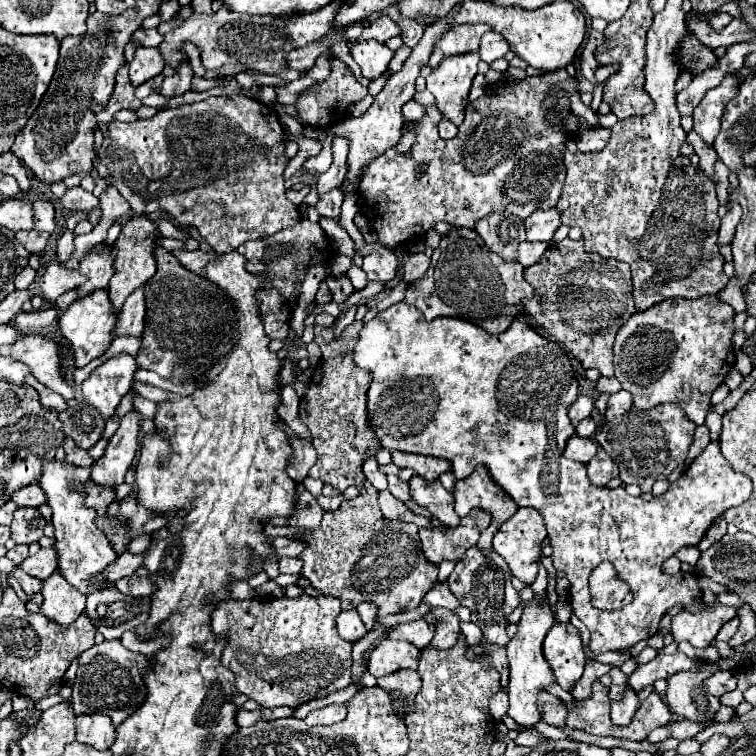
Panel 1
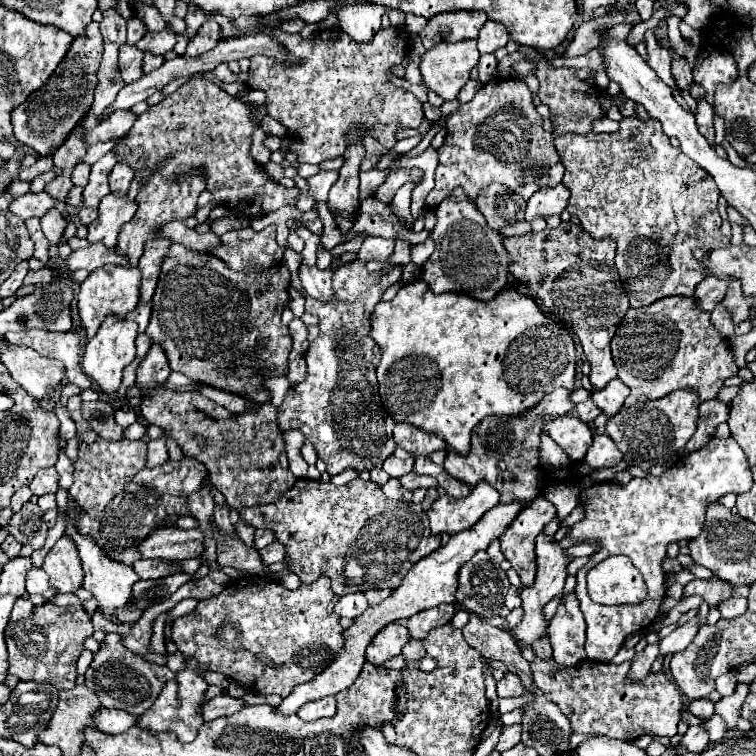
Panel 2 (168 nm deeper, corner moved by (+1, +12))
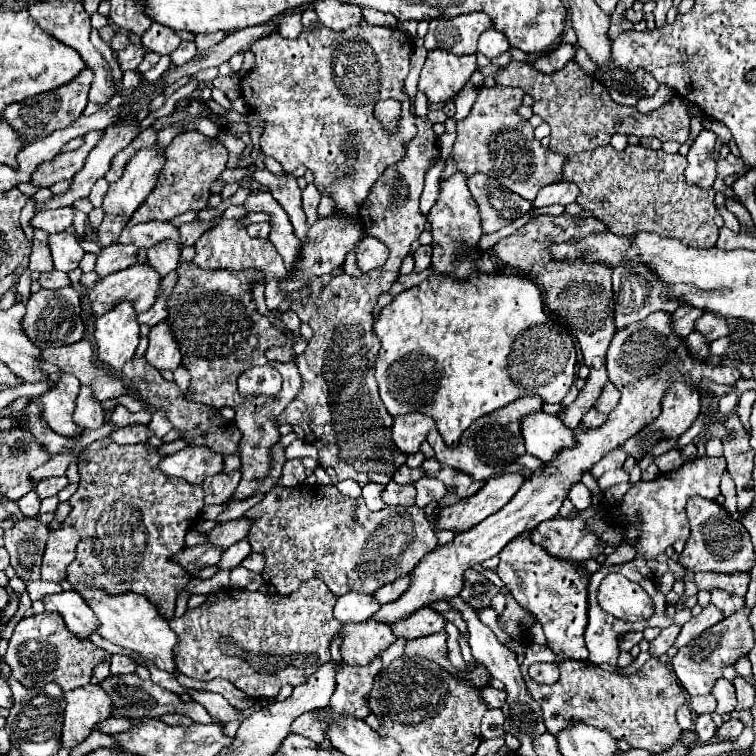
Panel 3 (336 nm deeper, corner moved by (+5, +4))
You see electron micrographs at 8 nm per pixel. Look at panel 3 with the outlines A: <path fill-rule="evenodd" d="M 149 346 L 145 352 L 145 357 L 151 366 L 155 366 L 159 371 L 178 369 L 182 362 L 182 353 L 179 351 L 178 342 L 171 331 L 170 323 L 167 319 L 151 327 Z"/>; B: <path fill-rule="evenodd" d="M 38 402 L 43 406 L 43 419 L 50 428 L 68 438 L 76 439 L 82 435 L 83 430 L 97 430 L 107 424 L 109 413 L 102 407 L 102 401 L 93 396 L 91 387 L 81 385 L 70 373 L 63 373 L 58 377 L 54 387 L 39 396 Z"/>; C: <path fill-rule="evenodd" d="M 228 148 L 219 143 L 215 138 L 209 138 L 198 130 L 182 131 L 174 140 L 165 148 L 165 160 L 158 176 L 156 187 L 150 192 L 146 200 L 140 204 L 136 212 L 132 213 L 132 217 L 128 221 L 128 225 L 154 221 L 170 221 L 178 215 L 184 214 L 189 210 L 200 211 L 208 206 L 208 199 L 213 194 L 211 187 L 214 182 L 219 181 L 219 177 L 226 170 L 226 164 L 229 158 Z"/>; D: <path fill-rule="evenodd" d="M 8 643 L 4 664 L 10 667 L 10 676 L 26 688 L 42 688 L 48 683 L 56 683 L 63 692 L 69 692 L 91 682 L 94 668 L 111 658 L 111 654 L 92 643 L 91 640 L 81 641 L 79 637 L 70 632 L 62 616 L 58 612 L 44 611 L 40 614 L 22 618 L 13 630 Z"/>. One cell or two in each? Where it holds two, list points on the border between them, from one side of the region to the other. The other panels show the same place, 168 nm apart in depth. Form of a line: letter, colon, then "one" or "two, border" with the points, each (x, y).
A: one
B: two, border (81, 385), (75, 401), (72, 418), (83, 429)
C: one
D: one

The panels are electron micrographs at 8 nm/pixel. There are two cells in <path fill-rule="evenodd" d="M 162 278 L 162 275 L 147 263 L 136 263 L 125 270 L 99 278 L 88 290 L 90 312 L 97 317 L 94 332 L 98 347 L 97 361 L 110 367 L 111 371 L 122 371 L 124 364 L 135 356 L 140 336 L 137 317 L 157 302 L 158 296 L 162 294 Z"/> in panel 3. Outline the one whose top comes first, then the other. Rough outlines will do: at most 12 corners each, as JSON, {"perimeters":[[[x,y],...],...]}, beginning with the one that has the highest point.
{"perimeters":[[[147,263],[114,272],[88,290],[96,317],[129,300],[144,313],[162,294]],[[126,300],[97,317],[97,361],[122,371],[135,356],[138,316]]]}

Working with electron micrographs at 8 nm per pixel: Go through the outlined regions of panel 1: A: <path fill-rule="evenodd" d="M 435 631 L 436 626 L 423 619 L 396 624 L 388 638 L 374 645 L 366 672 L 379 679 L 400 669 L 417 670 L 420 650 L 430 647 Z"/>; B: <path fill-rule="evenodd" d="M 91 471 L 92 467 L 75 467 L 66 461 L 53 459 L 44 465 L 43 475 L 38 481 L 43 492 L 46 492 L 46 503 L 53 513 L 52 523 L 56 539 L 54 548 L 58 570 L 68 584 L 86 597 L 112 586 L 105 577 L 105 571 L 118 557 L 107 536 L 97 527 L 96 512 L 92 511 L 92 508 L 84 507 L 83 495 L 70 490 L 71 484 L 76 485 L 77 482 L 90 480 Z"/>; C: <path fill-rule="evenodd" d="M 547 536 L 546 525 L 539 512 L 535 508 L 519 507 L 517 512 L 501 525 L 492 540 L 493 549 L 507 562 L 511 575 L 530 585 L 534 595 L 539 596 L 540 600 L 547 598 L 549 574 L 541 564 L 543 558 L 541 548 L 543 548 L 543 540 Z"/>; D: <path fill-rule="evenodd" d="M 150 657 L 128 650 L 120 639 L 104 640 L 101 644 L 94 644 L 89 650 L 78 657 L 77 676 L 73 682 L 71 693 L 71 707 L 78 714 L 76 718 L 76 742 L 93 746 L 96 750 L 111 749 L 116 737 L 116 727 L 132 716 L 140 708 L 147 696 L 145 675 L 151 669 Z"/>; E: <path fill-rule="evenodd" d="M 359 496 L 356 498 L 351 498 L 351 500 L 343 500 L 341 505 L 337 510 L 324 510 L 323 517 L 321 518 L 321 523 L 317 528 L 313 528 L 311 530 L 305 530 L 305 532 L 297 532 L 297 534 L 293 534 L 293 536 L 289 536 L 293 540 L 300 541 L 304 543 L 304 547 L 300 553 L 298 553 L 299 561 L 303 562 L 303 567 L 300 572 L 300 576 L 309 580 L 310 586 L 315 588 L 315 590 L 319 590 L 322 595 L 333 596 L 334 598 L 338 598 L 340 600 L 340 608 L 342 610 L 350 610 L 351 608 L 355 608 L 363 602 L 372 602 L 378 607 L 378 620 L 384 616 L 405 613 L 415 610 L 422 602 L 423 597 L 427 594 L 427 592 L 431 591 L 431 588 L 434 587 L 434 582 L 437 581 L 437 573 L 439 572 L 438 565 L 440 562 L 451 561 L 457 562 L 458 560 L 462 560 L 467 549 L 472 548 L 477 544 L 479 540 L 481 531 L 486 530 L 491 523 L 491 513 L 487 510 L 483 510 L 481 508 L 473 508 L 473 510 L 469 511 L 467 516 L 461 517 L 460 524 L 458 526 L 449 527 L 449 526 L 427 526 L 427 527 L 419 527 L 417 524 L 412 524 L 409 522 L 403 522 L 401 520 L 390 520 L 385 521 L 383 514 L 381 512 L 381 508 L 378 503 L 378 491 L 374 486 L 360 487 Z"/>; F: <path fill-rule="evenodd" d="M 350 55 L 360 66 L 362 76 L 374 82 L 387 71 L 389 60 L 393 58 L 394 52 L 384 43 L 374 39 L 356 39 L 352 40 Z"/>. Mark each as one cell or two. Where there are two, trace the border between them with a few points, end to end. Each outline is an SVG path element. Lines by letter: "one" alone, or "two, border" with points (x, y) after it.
A: two, border (389, 637), (404, 639), (412, 643), (419, 650)
B: one
C: two, border (541, 555), (536, 560), (537, 571), (530, 585)
D: two, border (78, 715), (81, 713), (101, 712), (106, 714), (116, 726)
E: two, border (420, 527), (418, 536), (422, 551), (430, 561), (437, 565)
F: one

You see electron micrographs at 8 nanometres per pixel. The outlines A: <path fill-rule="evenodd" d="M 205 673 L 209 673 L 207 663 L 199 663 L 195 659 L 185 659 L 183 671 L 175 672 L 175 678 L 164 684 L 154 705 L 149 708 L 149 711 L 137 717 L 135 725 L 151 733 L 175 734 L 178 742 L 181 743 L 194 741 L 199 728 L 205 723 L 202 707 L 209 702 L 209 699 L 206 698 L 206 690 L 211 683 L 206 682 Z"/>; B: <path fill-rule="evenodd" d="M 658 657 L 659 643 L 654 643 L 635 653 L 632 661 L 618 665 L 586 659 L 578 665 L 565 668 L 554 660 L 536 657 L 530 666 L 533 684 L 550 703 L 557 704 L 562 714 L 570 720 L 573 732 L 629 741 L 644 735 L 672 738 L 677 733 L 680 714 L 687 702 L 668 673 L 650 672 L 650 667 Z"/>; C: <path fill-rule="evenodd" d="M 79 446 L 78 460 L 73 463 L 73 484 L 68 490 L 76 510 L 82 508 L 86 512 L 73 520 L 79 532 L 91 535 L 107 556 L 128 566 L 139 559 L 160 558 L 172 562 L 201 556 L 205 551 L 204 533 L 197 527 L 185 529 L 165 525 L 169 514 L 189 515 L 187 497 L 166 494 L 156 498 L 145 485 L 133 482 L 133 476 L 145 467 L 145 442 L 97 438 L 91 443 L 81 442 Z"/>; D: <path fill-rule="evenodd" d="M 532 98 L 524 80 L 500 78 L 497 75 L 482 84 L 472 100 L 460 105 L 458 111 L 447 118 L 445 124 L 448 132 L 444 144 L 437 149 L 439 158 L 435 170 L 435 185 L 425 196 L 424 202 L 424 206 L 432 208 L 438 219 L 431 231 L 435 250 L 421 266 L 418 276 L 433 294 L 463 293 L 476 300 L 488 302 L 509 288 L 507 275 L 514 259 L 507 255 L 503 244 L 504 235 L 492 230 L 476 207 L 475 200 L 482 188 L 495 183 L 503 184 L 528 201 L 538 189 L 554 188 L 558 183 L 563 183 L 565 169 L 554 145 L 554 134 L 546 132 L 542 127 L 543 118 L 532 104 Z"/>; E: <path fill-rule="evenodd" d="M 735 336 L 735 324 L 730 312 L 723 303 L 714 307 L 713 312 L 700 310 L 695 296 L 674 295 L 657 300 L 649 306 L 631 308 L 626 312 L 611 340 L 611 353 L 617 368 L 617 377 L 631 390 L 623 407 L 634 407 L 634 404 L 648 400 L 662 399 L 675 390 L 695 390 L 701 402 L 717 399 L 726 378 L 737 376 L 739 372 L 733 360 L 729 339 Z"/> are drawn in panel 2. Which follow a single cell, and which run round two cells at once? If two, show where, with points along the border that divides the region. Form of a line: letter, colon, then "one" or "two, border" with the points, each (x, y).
A: one
B: two, border (631, 661), (627, 676), (630, 680), (642, 679), (650, 673)
C: two, border (165, 526), (156, 527), (137, 544), (136, 548), (140, 558)
D: two, border (474, 201), (470, 200), (458, 187), (433, 209)
E: two, border (711, 313), (709, 320), (728, 339)

